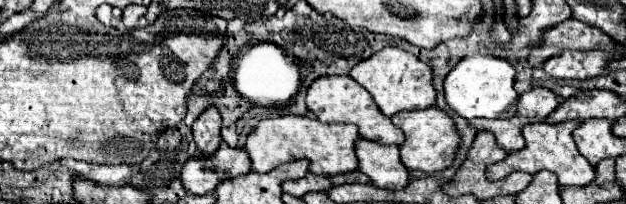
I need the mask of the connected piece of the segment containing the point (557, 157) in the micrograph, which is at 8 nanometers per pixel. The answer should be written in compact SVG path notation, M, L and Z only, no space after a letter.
M566 121L566 123L556 123L556 125L528 123L522 129L522 135L526 139L526 147L522 151L510 151L504 161L498 161L498 163L486 167L486 179L498 181L498 179L510 175L512 171L526 171L526 173L534 175L534 173L546 169L558 177L558 183L562 187L588 185L594 179L594 167L576 149L576 143L572 139L572 131L576 129L576 125L578 125L578 121Z

